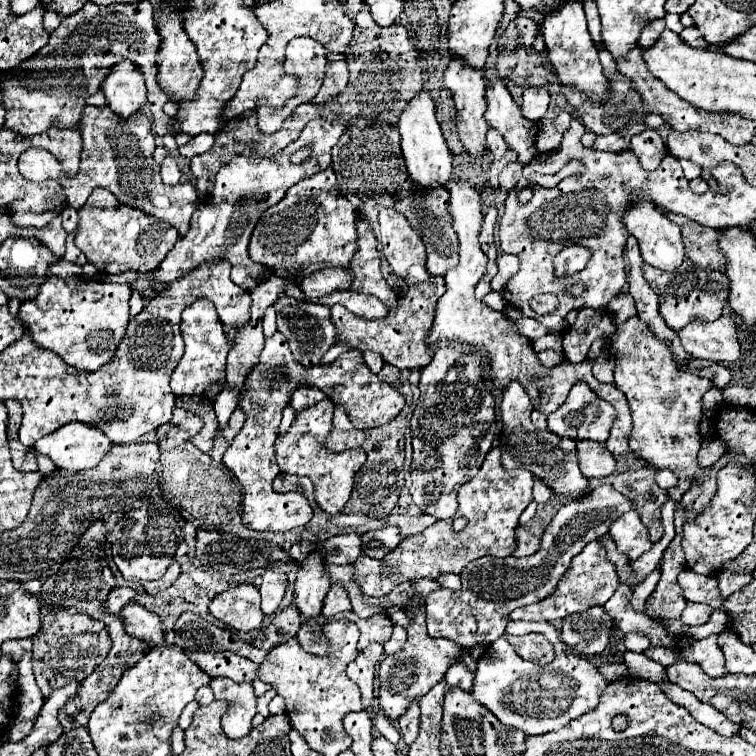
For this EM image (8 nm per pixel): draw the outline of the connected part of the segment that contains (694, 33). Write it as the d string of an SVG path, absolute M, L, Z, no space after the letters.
M691 27L691 29L683 29L683 33L679 35L687 45L691 47L701 47L701 49L707 49L709 43L703 39L703 35L697 31L697 27Z

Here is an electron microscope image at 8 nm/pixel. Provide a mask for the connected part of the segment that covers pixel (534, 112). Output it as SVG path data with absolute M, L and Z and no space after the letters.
M527 87L525 89L521 111L527 119L541 121L543 115L547 113L547 105L549 105L549 93L545 87Z

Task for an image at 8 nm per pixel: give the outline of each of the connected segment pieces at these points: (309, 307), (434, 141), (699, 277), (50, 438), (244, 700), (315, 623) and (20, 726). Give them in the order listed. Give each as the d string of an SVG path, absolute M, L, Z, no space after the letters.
M281 295L275 301L275 309L277 309L277 331L285 335L289 349L293 353L293 359L303 367L319 365L319 359L337 341L335 339L337 331L333 329L333 323L329 323L329 307L305 303L305 301L297 301L297 299L289 299L287 295Z
M421 91L413 101L409 101L397 129L401 135L401 151L405 157L409 179L419 187L445 187L453 173L451 153L441 135L441 127L435 119L435 103L427 91Z
M687 257L675 271L661 271L647 263L643 263L641 269L643 269L643 277L647 279L651 289L659 297L659 309L661 309L663 319L675 331L681 331L693 319L715 321L721 317L723 307L727 305L727 297L729 297L729 279L723 271L701 269Z
M71 421L35 443L35 451L49 455L57 467L67 471L95 467L109 449L107 435L81 421Z
M226 677L212 678L210 687L215 699L227 700L229 707L223 717L223 731L229 739L245 737L253 727L251 721L257 715L257 695L251 683L236 683Z
M319 615L319 617L301 625L297 639L305 651L319 656L325 656L329 653L329 643L321 642L320 635L311 635L312 632L317 631L317 628L320 629L323 623L325 623L325 617Z
M23 721L23 723L13 723L9 729L7 729L7 739L9 741L21 741L23 737L29 735L29 731L33 729L33 721Z

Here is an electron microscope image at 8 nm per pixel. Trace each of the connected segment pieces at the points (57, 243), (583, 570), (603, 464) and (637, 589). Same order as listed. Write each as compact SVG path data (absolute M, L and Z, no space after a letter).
M61 217L52 219L48 225L42 228L17 227L17 231L13 231L13 237L35 237L43 245L47 245L57 257L63 257L63 253L65 253L67 231L61 225Z
M591 541L589 545L585 545L585 549L577 557L573 557L569 569L561 577L557 591L553 595L549 595L541 603L533 603L529 607L519 607L517 611L513 611L511 619L513 621L525 619L525 621L549 621L549 623L553 623L553 621L559 621L571 613L585 611L593 605L603 607L607 603L607 599L615 593L617 587L619 587L617 573L613 571L613 565L609 563L609 559L605 559L605 551L601 551L601 543Z
M577 441L577 457L579 457L579 467L581 473L587 479L601 479L607 477L615 471L617 461L615 457L605 449L601 443L593 441Z
M656 568L642 583L634 587L631 605L635 611L643 611L645 601L647 601L647 597L649 597L649 595L655 590L660 576L661 572Z

